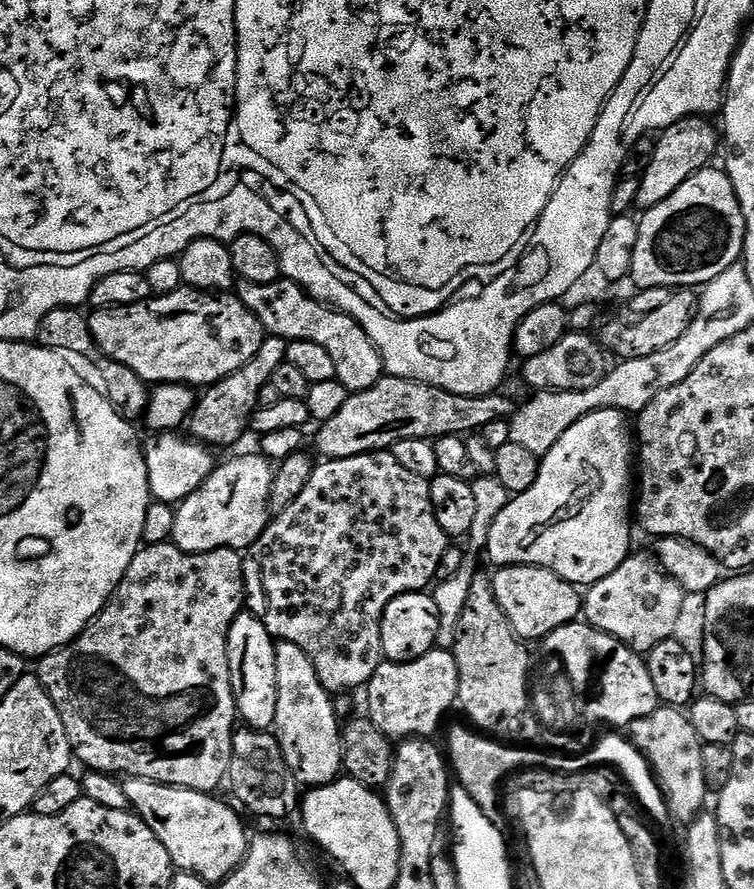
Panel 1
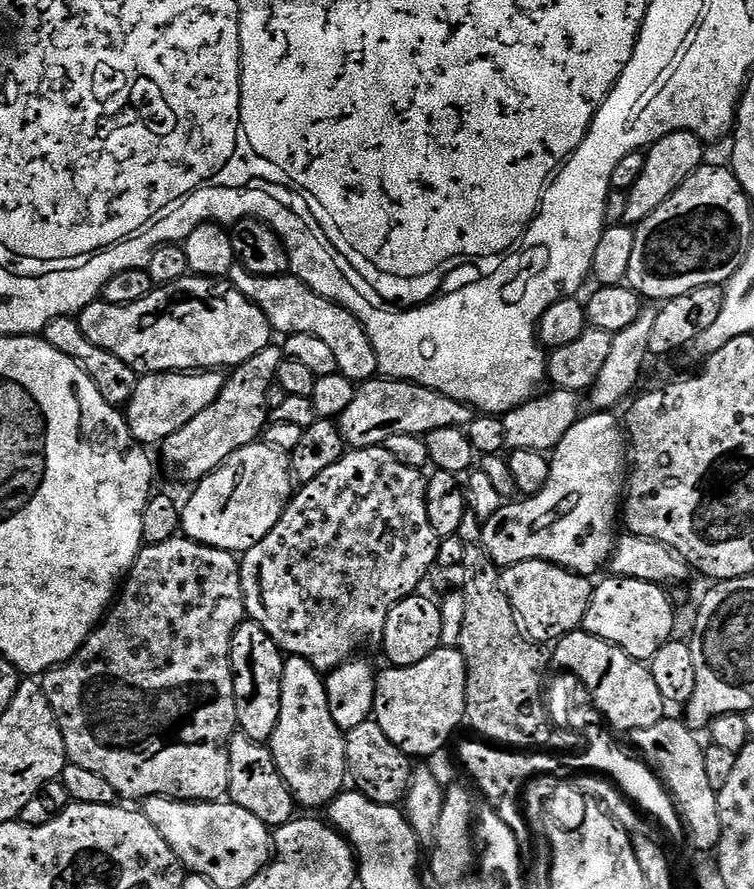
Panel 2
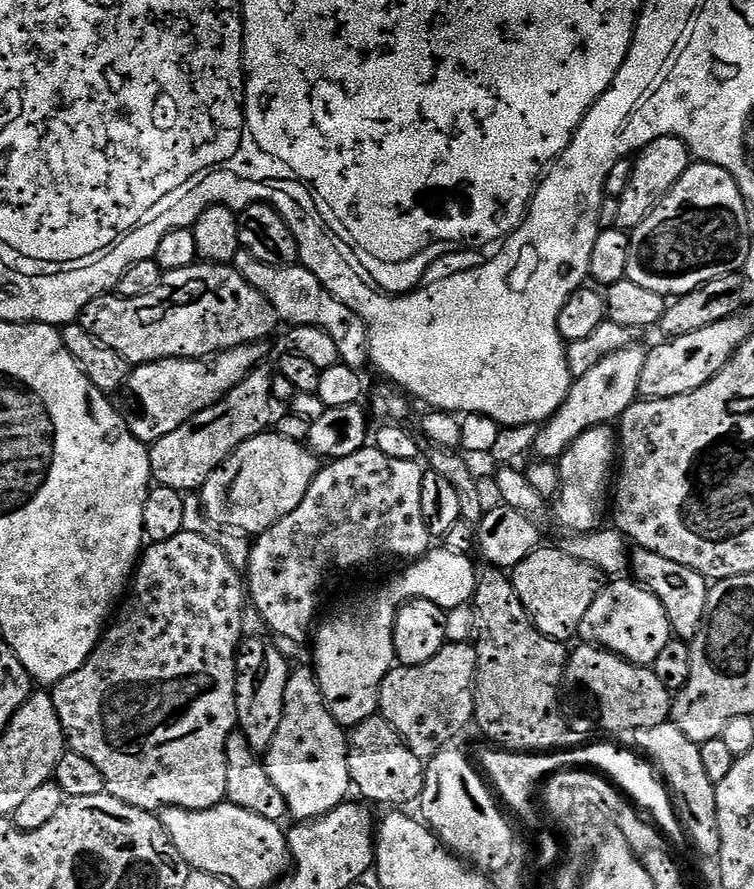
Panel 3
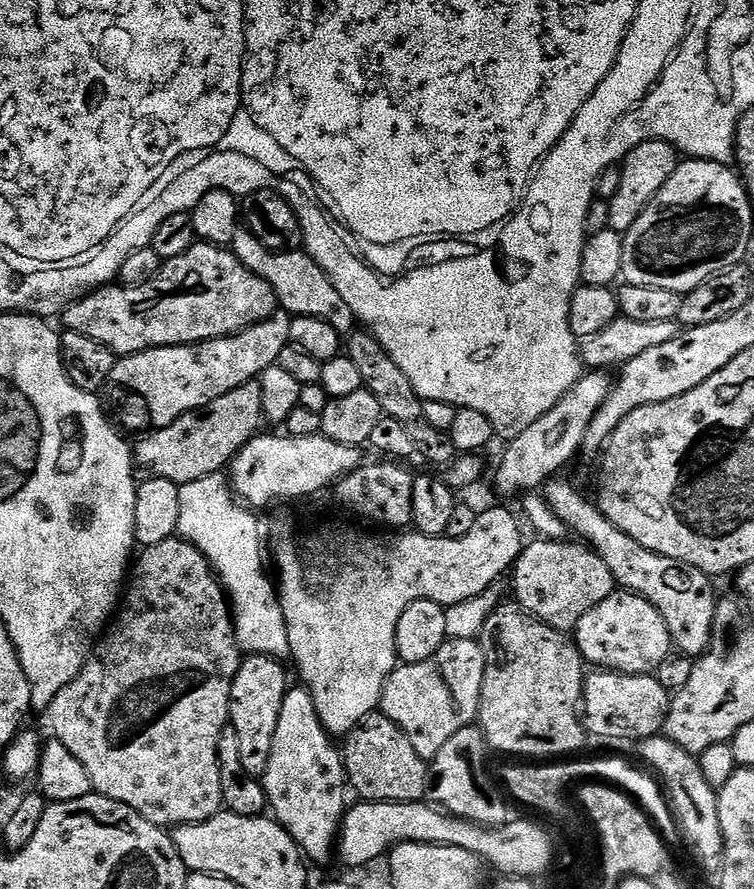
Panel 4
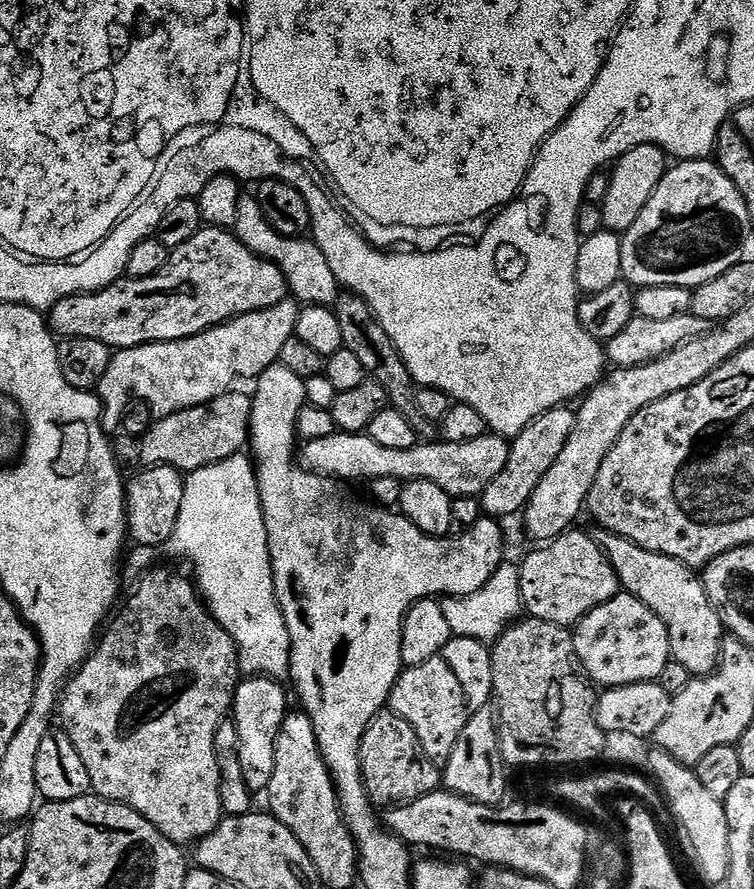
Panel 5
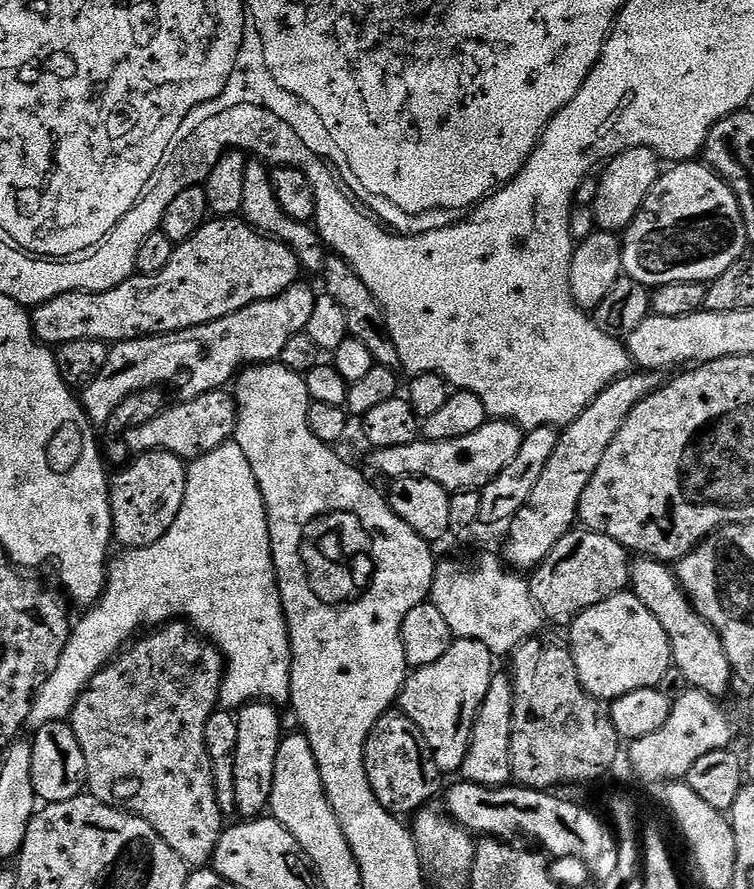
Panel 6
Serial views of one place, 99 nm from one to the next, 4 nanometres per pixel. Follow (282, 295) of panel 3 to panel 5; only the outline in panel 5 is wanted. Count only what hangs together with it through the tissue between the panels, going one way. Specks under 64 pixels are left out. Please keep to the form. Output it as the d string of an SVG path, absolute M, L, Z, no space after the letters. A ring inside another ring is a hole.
M241 195L238 202L238 218L231 231L235 232L238 242L242 242L246 250L261 256L264 260L269 260L282 272L288 283L291 299L304 306L335 305L342 289L334 278L334 270L330 270L326 254L322 254L316 241L311 238L278 234L278 230L274 230L270 222L266 222L266 214L262 214L262 206L258 206L255 195Z

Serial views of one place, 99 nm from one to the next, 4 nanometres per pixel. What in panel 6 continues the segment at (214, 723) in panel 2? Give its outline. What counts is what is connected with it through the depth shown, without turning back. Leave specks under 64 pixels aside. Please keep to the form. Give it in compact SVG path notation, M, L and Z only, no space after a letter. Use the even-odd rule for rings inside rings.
M187 622L162 624L155 630L141 635L135 642L129 643L116 659L110 661L88 683L88 689L78 698L70 717L74 734L78 734L78 746L82 746L82 754L86 754L87 791L90 795L98 798L103 804L109 804L112 808L140 816L150 826L154 826L154 830L158 830L162 842L166 842L166 846L170 846L170 850L174 850L174 854L178 854L178 858L182 858L192 870L200 870L211 865L212 855L218 846L218 838L226 827L225 813L221 812L218 806L216 783L208 753L208 720L212 713L217 711L220 702L220 687L224 681L225 667L224 656L216 649L216 645L211 640L201 636L191 624Z

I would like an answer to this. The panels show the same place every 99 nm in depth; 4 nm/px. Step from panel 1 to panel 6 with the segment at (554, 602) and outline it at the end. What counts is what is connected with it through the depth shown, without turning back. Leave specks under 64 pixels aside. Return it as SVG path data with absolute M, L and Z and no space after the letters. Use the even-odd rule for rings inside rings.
M573 530L556 543L554 550L550 550L531 573L532 597L549 625L568 626L582 610L590 610L590 606L598 606L598 602L625 591L630 584L632 565L628 549L614 542L614 538L587 530Z

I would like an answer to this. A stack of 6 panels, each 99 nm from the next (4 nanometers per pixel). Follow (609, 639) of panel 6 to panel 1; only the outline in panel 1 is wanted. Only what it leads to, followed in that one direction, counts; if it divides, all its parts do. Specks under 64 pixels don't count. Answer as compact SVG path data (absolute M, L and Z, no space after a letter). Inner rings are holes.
M629 555L614 574L606 574L606 578L587 589L582 600L582 616L593 628L618 638L627 648L647 654L658 642L666 642L677 635L686 593L674 578L664 573L659 563L636 555Z

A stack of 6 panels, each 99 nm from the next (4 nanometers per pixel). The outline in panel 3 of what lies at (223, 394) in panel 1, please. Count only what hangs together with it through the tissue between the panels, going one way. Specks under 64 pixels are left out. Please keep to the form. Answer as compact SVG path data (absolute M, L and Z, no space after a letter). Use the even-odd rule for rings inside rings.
M259 366L230 394L223 396L218 403L194 414L178 430L166 434L154 441L148 450L150 470L153 481L159 487L169 488L181 494L192 494L203 488L204 484L228 459L242 442L255 436L261 436L269 431L273 423L272 407L272 378L273 369L268 366Z

